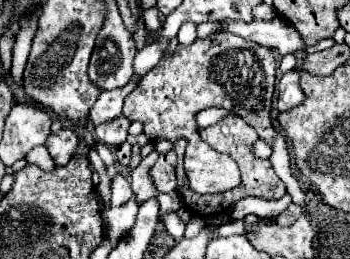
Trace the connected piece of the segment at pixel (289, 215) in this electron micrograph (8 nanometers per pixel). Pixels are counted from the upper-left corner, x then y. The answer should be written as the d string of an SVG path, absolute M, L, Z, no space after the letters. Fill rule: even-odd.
M291 204L291 206L289 206L289 208L287 208L287 210L285 210L285 212L283 212L283 214L281 214L277 220L275 220L275 224L289 226L289 224L291 224L291 222L297 218L297 214L299 214L299 212L301 212L301 210L299 210L295 204Z

